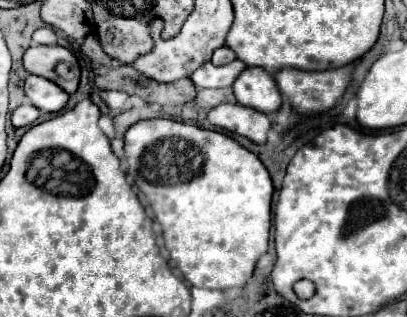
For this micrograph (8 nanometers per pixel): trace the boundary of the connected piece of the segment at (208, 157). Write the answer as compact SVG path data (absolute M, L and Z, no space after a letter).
M169 118L135 122L125 132L123 142L127 172L135 178L135 184L145 194L163 228L171 264L191 286L197 288L229 290L245 286L255 270L255 262L267 252L271 230L273 182L261 160L223 132L205 130L195 124Z

